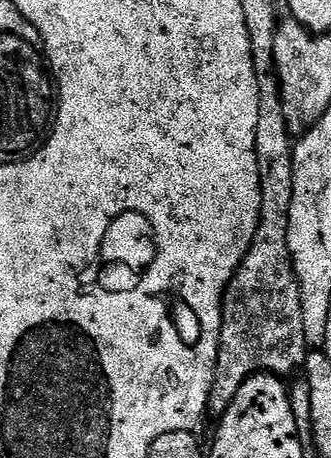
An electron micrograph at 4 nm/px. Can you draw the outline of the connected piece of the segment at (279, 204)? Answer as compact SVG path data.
M266 83L261 90L257 131L257 150L263 157L261 225L231 285L233 313L230 316L228 313L223 324L217 382L209 396L209 412L217 418L225 415L247 378L256 376L258 372L288 377L288 372L306 367L305 355L311 351L303 326L301 283L289 249L289 203L293 200L295 140L289 137L288 126L280 87L276 83Z

